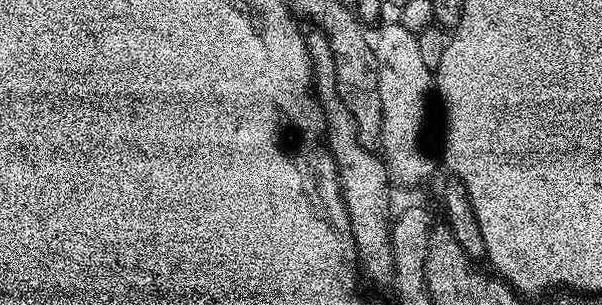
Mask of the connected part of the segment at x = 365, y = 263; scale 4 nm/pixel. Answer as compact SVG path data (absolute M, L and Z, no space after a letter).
M315 28L309 31L304 34L304 43L307 44L308 52L312 56L314 90L322 107L323 117L328 117L326 142L330 147L332 161L336 163L340 197L348 209L348 229L356 241L356 257L363 273L364 270L368 273L370 281L387 287L393 281L395 272L394 250L391 248L392 228L390 215L388 216L388 209L392 206L392 198L388 195L388 169L373 151L364 147L358 128L354 124L354 116L350 116L346 104L342 104L340 95L336 92L336 65L328 47L326 32Z

